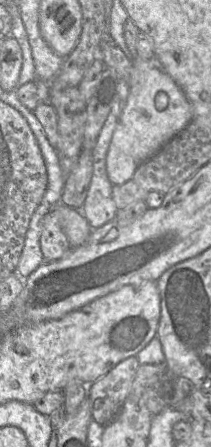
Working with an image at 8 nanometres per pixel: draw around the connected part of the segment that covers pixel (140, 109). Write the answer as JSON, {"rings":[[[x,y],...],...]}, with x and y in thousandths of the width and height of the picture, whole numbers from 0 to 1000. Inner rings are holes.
{"rings":[[[607,40],[588,58],[588,81],[607,121],[630,136],[630,157],[611,213],[555,273],[502,353],[507,391],[536,414],[616,403],[673,365],[754,340],[924,262],[910,233],[844,183],[787,157],[735,152],[701,139],[706,132],[654,125],[659,72],[645,51]],[[754,206],[777,206],[801,217],[801,230],[777,244],[749,244],[735,233]]]}

